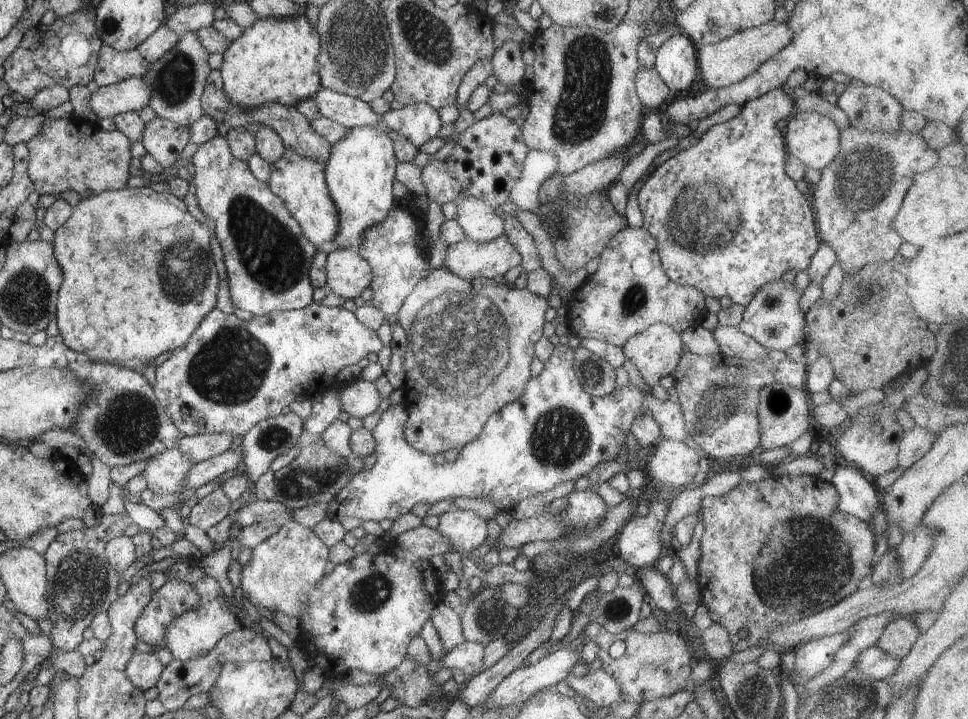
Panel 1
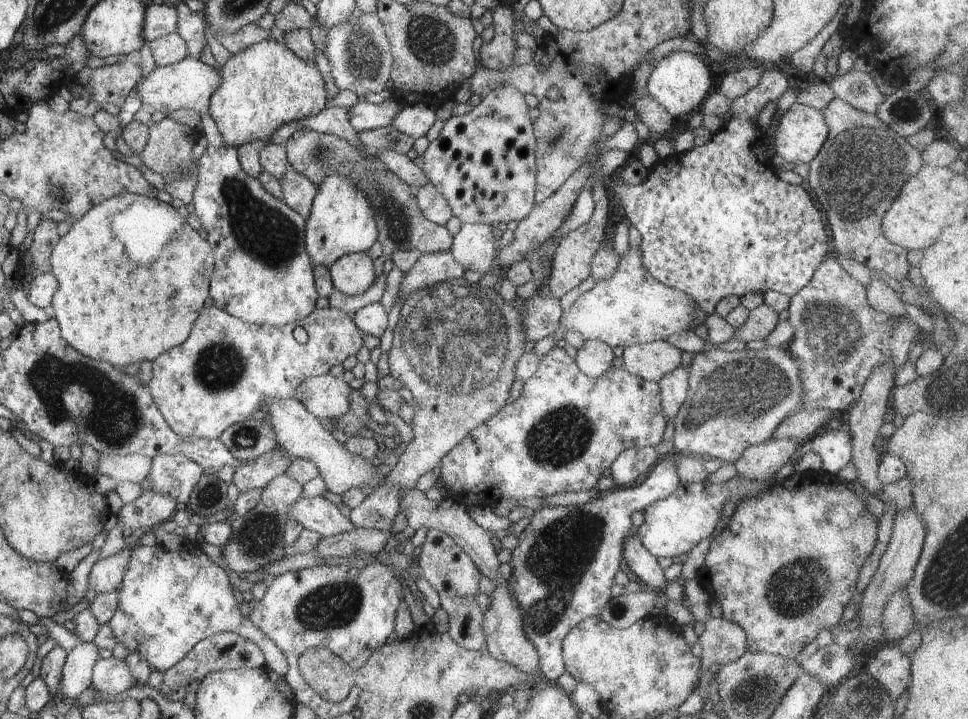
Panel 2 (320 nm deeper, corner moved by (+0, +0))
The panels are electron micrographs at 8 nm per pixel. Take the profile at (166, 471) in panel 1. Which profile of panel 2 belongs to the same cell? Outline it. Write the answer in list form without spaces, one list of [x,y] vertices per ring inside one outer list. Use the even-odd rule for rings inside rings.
[[[100,454],[98,474],[106,474],[117,482],[142,483],[150,474],[152,459],[142,455],[112,456]]]

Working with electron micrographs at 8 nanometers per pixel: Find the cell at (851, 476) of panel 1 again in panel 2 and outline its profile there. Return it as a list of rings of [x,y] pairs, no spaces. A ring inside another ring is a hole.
[[[825,427],[811,439],[800,443],[793,462],[800,461],[809,451],[822,459],[822,472],[826,472],[828,476],[837,475],[852,459],[852,438],[845,427],[838,430]]]

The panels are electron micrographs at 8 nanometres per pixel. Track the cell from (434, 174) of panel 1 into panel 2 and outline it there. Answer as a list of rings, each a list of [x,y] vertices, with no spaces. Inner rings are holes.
[[[432,182],[424,184],[414,196],[423,216],[433,224],[446,225],[452,218],[452,210],[446,198],[434,188]]]

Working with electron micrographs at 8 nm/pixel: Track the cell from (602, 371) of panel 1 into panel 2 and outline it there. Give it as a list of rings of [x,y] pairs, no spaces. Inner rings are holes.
[[[584,339],[584,341],[582,348],[578,349],[574,362],[582,374],[590,378],[600,378],[604,372],[613,367],[615,355],[612,347],[600,340]]]

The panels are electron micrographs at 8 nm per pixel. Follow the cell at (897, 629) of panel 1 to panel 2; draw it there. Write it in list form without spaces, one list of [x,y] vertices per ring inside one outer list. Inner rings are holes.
[[[882,643],[863,670],[888,692],[892,700],[897,701],[909,688],[910,668],[911,659],[902,654],[898,644]]]

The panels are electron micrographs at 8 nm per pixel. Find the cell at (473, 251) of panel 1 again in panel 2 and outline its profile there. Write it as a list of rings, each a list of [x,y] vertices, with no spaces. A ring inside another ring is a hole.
[[[449,249],[447,252],[427,253],[420,258],[410,272],[403,276],[398,297],[406,301],[410,292],[434,286],[434,284],[454,279],[463,279],[466,270],[458,264]]]

